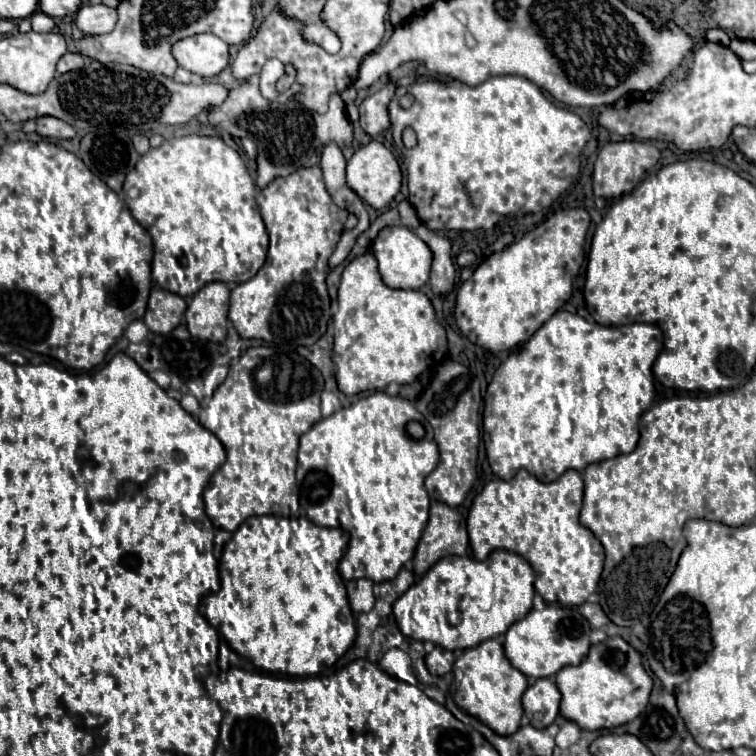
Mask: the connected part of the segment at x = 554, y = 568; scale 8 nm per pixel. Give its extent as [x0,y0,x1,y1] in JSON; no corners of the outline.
[468,469,604,605]

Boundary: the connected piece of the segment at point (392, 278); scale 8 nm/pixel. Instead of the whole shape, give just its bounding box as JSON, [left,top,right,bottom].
[370,227,432,289]

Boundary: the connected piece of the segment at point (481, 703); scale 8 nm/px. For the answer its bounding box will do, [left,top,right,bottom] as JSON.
[450,639,528,735]

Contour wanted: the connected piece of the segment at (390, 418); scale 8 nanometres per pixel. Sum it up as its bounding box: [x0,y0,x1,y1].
[296,391,438,583]

